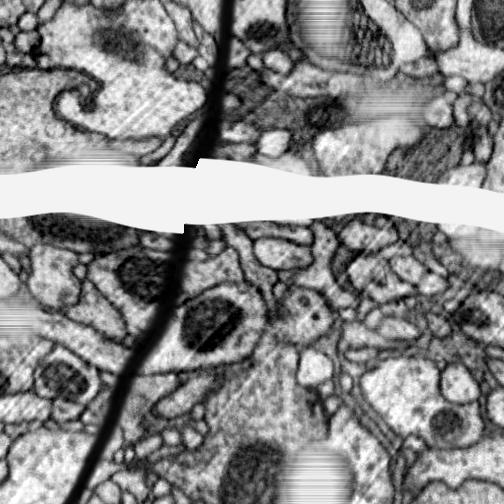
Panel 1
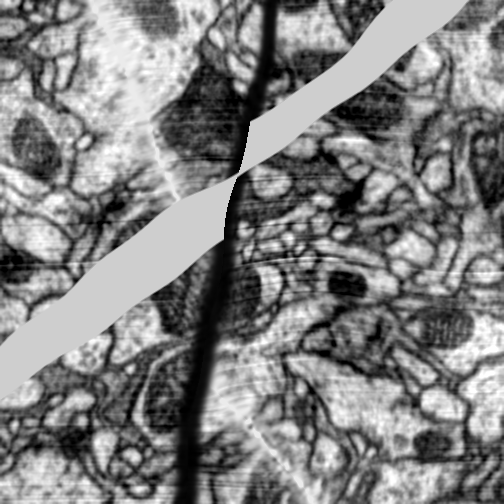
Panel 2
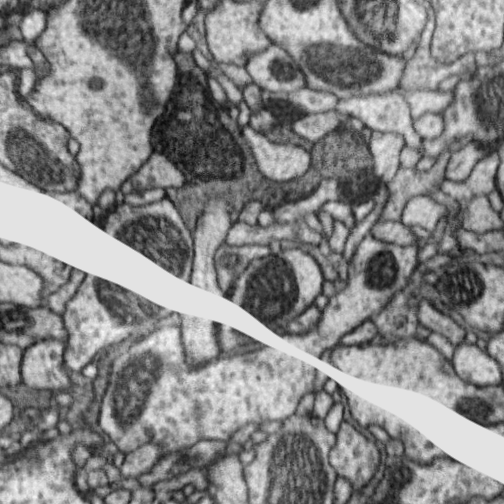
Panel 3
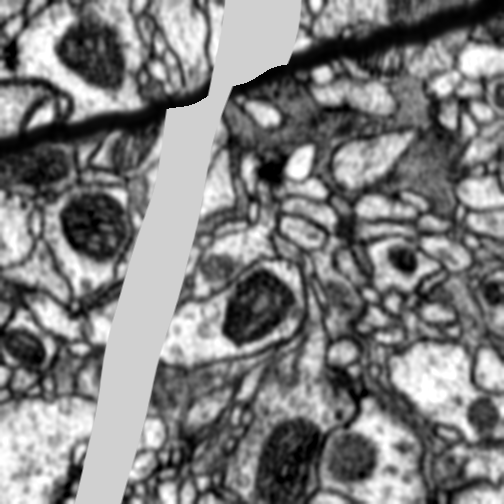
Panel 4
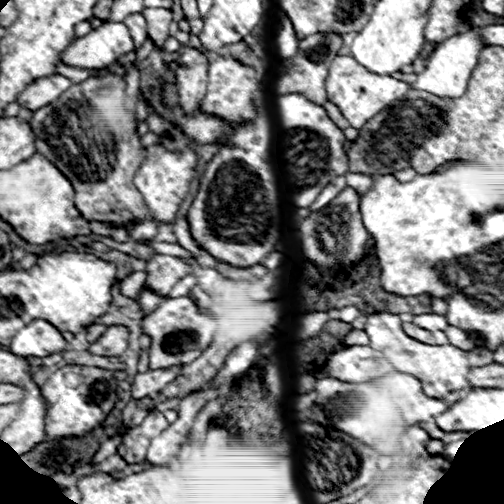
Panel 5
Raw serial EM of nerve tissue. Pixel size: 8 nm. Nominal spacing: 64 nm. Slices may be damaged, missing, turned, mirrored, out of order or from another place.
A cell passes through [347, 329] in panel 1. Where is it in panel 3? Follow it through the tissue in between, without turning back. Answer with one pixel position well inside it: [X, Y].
[303, 324]

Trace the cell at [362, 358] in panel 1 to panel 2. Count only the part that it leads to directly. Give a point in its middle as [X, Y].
[318, 342]

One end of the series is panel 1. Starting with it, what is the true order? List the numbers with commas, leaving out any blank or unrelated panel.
1, 4, 5, 3, 2

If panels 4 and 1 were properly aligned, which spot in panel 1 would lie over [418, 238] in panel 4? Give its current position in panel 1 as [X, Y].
[393, 263]

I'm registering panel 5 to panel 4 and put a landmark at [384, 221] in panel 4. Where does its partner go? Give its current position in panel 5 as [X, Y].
[220, 356]

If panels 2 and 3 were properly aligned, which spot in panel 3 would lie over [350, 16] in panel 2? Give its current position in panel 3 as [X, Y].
[363, 8]

